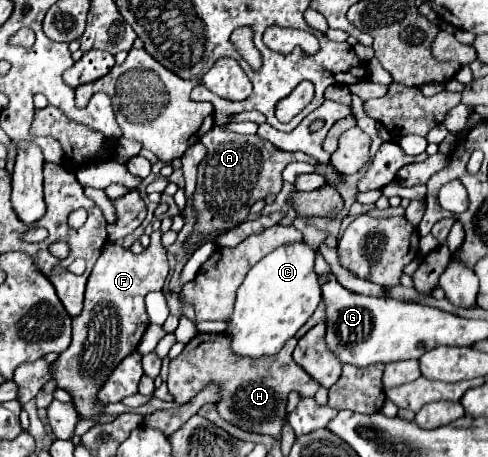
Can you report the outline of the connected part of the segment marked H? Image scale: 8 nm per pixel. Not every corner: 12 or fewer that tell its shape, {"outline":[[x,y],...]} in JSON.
{"outline":[[196,334],[170,362],[176,404],[206,384],[216,410],[280,440],[286,396],[320,388],[292,358],[242,358],[228,334]]}

